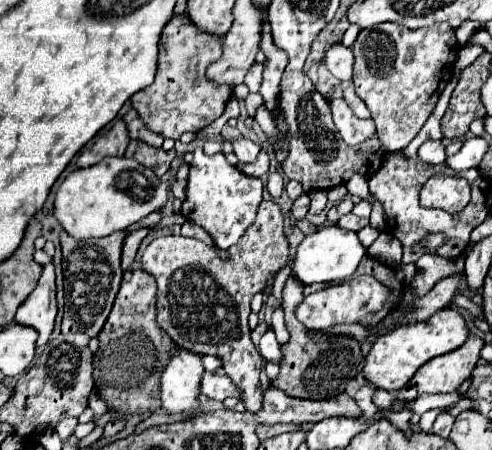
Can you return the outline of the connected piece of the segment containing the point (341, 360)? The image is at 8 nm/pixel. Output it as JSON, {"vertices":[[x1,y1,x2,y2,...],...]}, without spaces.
{"vertices":[[289,276,283,286,283,310,285,310,285,324,291,334,289,342,281,346,283,350,283,360,281,360,281,372,277,378,269,380,271,386,283,390,287,396,295,398,311,398,311,400,323,400,323,398,333,398,341,392,345,392,345,386,351,378,351,372,355,366,363,362,363,352,361,352,361,342,351,338,351,336,319,336,317,332,311,332,305,328,297,316,295,308,303,302,303,284,295,278]]}

